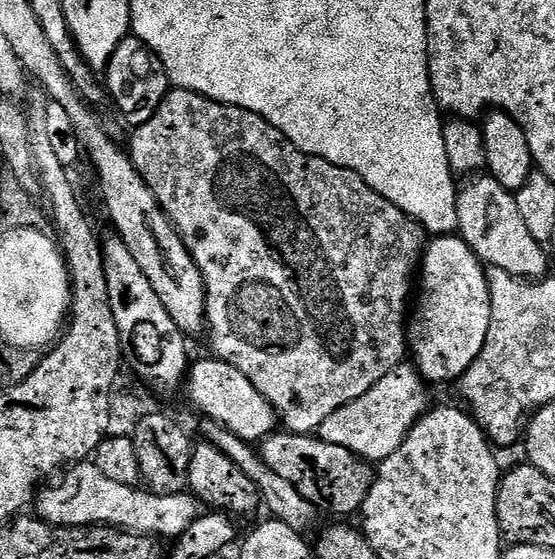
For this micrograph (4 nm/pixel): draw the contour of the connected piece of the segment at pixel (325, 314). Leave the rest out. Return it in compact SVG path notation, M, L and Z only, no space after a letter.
M173 87L169 90L154 118L135 128L131 134L130 155L138 174L142 174L146 186L150 186L154 198L160 203L160 209L176 227L178 235L184 239L184 245L204 279L206 337L212 343L211 355L242 370L242 374L246 374L246 378L254 382L254 390L258 390L258 394L262 394L262 398L270 402L279 423L287 431L297 434L315 433L322 422L326 422L326 418L334 414L334 410L342 410L342 406L362 398L366 390L382 382L386 374L395 372L399 364L405 363L406 353L409 351L406 321L410 316L410 297L414 292L414 277L422 263L426 247L424 227L413 216L398 210L394 202L386 202L386 198L366 186L366 182L362 182L362 178L358 178L354 170L334 166L334 162L326 162L326 158L318 158L298 150L298 146L294 146L294 142L290 142L286 134L270 126L266 118L238 106L211 100L185 88Z

